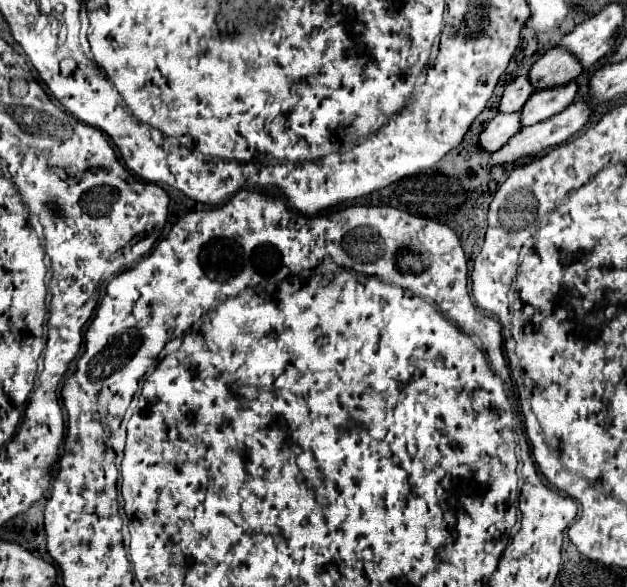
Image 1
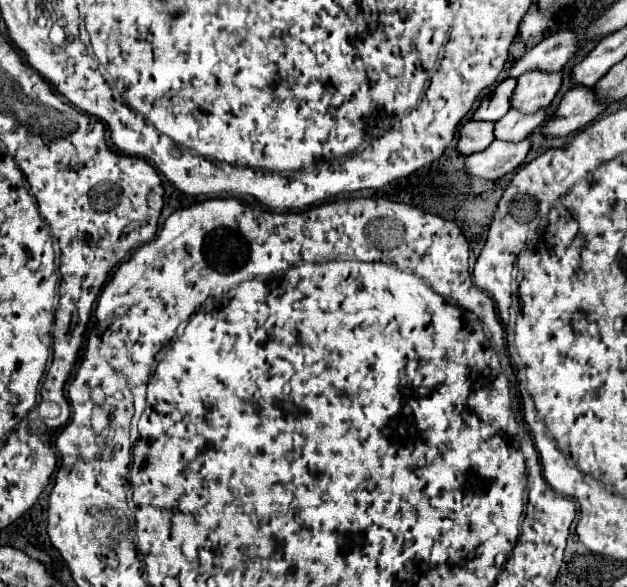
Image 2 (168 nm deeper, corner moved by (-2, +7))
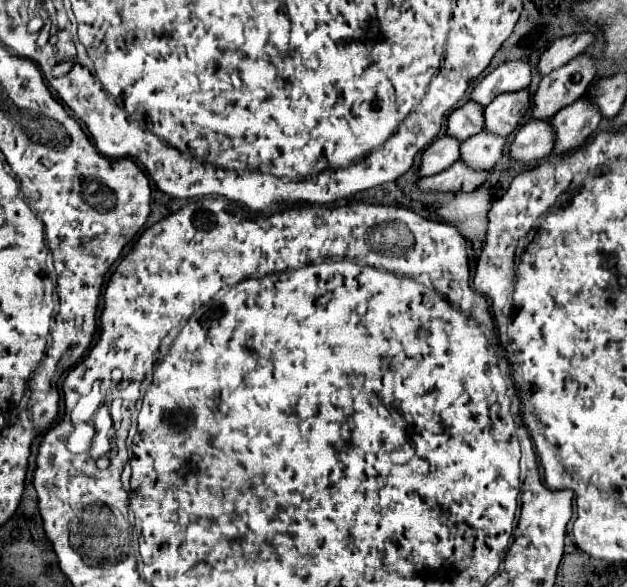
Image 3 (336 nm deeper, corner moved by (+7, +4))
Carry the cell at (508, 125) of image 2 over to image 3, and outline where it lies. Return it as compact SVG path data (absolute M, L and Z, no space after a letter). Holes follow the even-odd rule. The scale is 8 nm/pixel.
M479 132L473 138L461 142L461 158L475 170L487 170L501 160L507 138L493 132Z

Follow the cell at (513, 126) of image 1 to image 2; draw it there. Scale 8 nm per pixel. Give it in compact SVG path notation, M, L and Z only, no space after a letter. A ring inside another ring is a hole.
M468 121L460 129L460 139L456 145L456 151L460 155L470 155L484 151L490 143L494 141L494 127L492 123L482 123L482 121Z

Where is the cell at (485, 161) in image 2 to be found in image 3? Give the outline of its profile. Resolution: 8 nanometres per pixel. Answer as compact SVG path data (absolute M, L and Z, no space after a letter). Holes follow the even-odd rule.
M457 160L447 170L421 178L417 186L421 190L437 190L437 192L473 192L485 184L493 170L473 170L465 166L463 160Z

